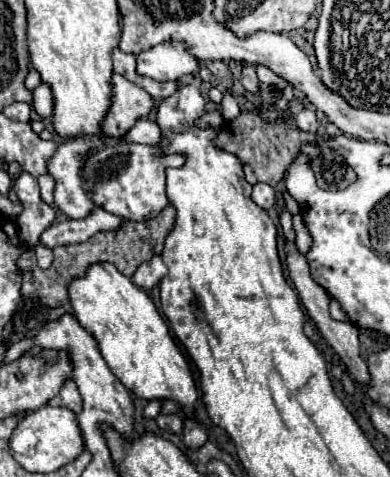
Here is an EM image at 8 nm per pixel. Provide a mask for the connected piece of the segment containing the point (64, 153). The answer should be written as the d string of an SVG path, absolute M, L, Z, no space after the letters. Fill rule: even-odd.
M105 136L105 142L99 138L67 140L49 160L47 174L51 174L55 180L55 206L61 208L61 212L69 218L85 218L93 208L93 200L89 194L85 194L85 190L81 190L79 154L85 154L91 148L101 148L109 142L115 144L117 138Z

